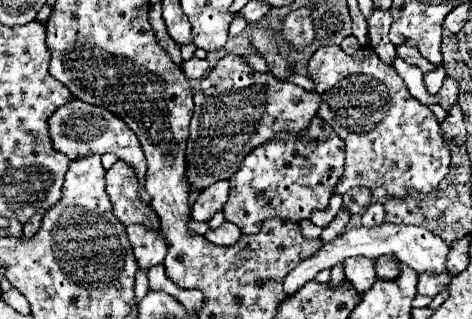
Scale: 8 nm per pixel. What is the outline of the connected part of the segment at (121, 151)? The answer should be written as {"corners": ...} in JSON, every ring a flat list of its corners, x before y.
{"corners":[[77,98,69,100,69,104,63,104,61,108,57,108,57,112,53,112,53,116,49,116,49,136,53,140,53,148,57,148,57,152,65,154,69,160,79,160,81,156,89,156,89,154,115,154,119,160,123,160,125,164,129,164,139,178,141,190,139,196,141,200,145,200,145,204,149,204,149,194,145,190,145,172,147,172,147,164,145,164,145,156,141,150,141,144,137,140,137,136,133,134,133,130,117,116,113,116,111,112,107,112,101,106,91,106,85,104]]}

